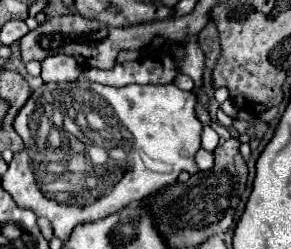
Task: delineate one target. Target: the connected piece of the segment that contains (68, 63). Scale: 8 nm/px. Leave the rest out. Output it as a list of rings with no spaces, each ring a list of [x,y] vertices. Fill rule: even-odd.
[[[50,55],[42,61],[42,79],[44,83],[60,83],[60,81],[76,81],[82,69],[70,55]]]

